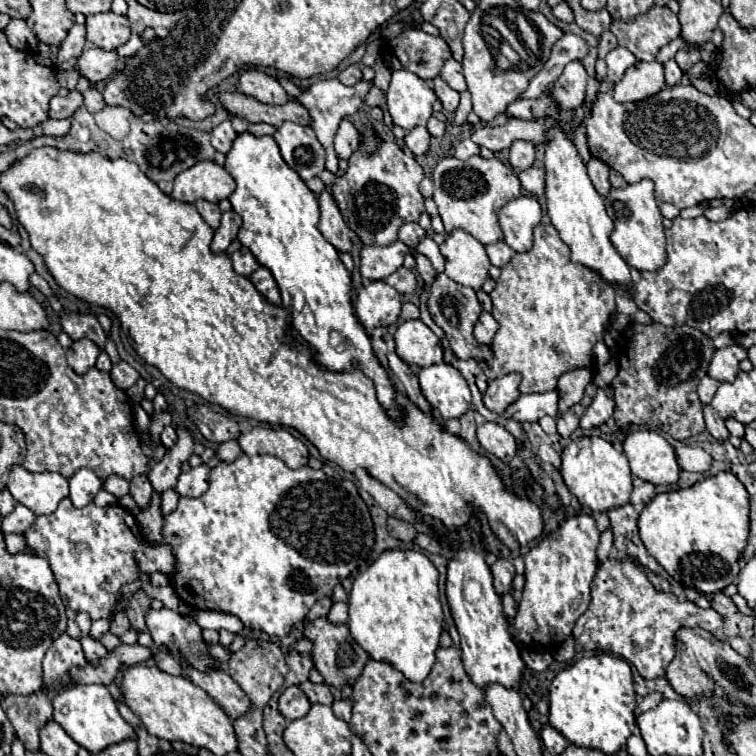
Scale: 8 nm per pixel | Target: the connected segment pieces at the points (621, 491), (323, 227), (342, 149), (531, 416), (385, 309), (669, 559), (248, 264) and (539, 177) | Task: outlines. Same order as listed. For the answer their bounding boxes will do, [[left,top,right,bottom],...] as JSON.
[[561,436,633,512],[319,190,351,252],[333,120,359,160],[505,392,557,424],[355,282,401,328],[639,472,749,594],[229,246,259,276],[519,168,545,196]]

